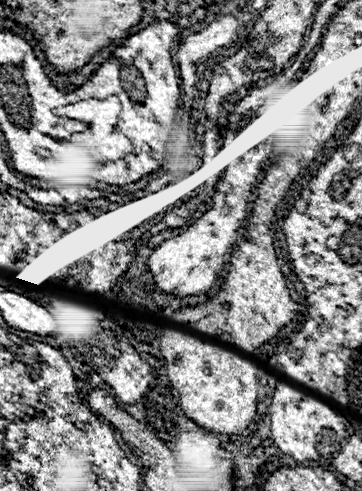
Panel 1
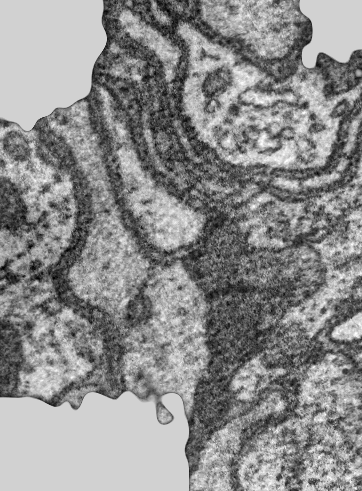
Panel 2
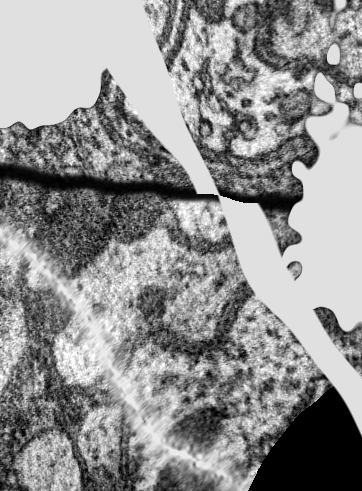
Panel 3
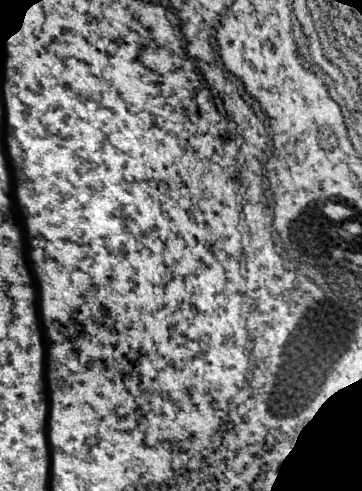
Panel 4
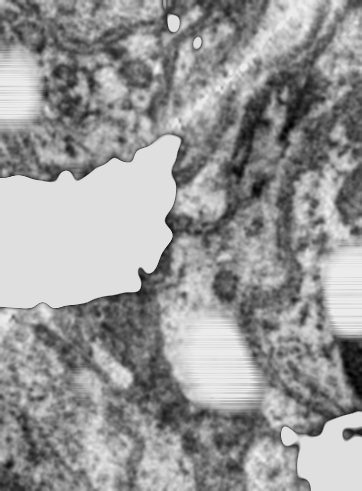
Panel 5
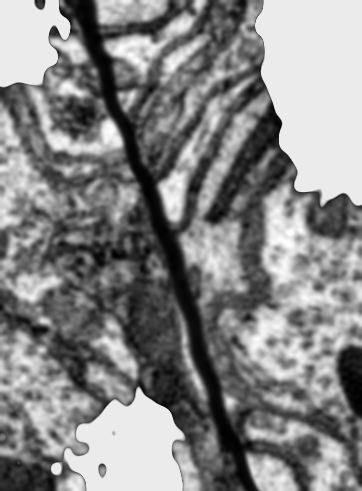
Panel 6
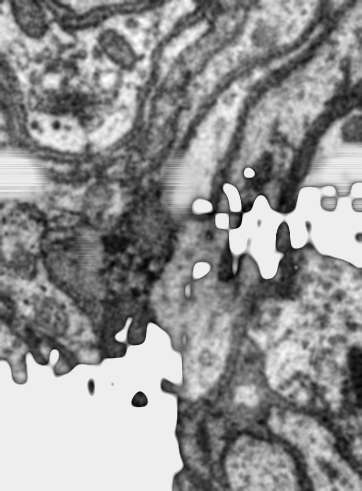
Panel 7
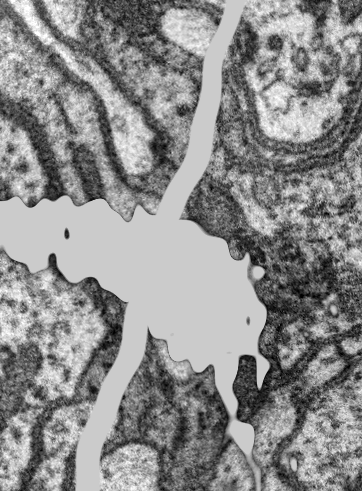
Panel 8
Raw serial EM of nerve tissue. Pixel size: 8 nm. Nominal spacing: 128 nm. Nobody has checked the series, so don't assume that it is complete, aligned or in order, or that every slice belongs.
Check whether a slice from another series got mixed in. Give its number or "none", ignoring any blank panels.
4

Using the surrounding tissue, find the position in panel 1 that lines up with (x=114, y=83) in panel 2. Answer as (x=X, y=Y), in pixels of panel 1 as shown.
(x=239, y=88)

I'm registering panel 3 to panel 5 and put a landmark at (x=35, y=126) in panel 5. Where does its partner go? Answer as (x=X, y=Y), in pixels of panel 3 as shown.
(x=185, y=60)

